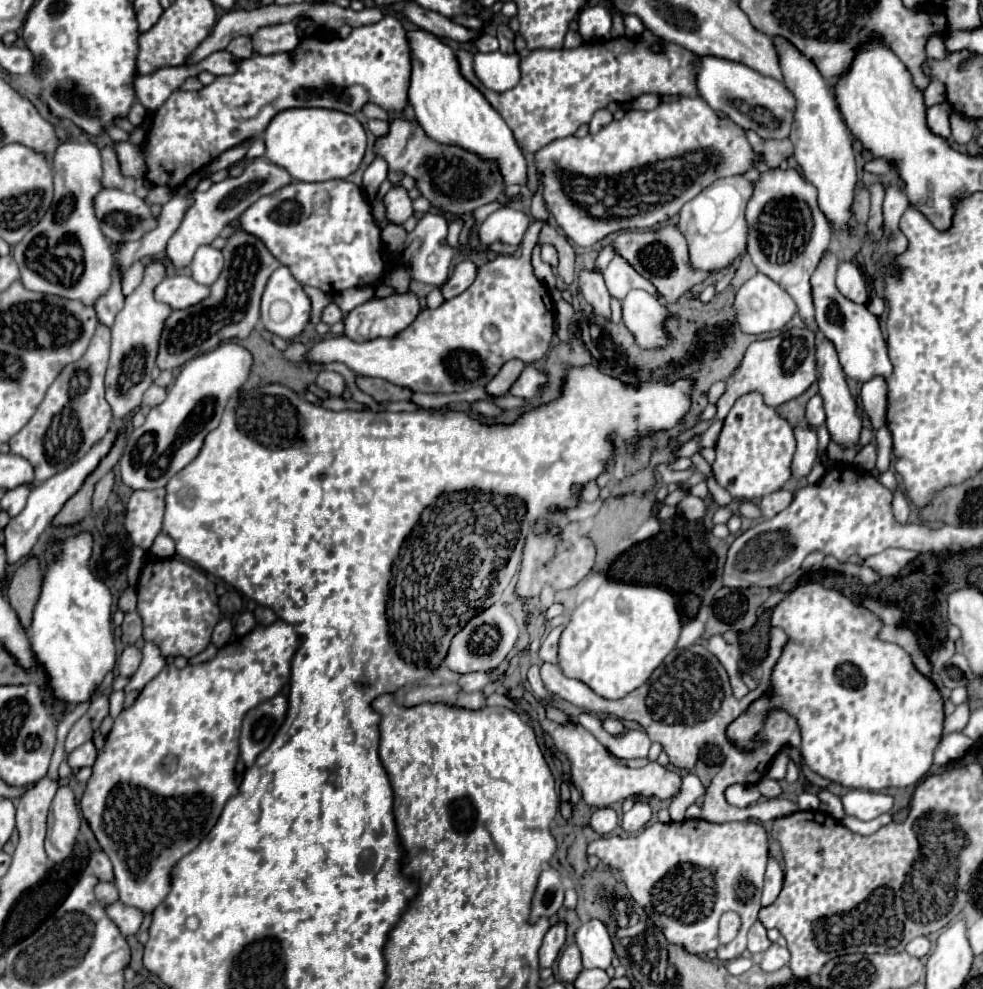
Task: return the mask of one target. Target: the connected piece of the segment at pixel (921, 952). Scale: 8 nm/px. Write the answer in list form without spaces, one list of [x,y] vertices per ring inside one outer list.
[[[925,936],[915,938],[915,940],[911,940],[911,942],[907,944],[907,952],[909,952],[911,956],[915,956],[915,958],[923,958],[923,956],[927,956],[929,950],[931,950],[931,944],[929,944],[929,940],[927,940]]]

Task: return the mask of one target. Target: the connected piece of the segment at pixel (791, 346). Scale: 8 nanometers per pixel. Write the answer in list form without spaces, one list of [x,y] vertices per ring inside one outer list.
[[[793,328],[785,330],[785,334],[779,334],[769,340],[753,342],[741,366],[735,370],[735,374],[727,380],[727,390],[717,402],[717,418],[723,420],[737,398],[759,392],[763,396],[763,402],[771,408],[777,408],[797,396],[801,396],[813,382],[817,380],[815,372],[815,338],[813,332],[807,328]]]

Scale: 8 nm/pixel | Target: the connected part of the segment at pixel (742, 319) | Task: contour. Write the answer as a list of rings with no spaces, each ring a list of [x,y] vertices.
[[[757,272],[751,280],[747,280],[735,294],[735,302],[733,302],[733,310],[735,310],[735,320],[741,328],[743,334],[765,334],[765,332],[773,332],[773,330],[783,330],[785,324],[793,318],[793,314],[797,312],[797,306],[793,302],[793,298],[777,284],[773,282],[769,276]]]

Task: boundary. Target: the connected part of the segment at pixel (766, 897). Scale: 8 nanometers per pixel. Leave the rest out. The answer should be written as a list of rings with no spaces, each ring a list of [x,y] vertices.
[[[769,856],[769,866],[767,866],[767,874],[765,874],[765,888],[763,888],[763,900],[761,904],[773,904],[781,892],[781,884],[783,884],[783,872],[779,868],[779,862]]]

